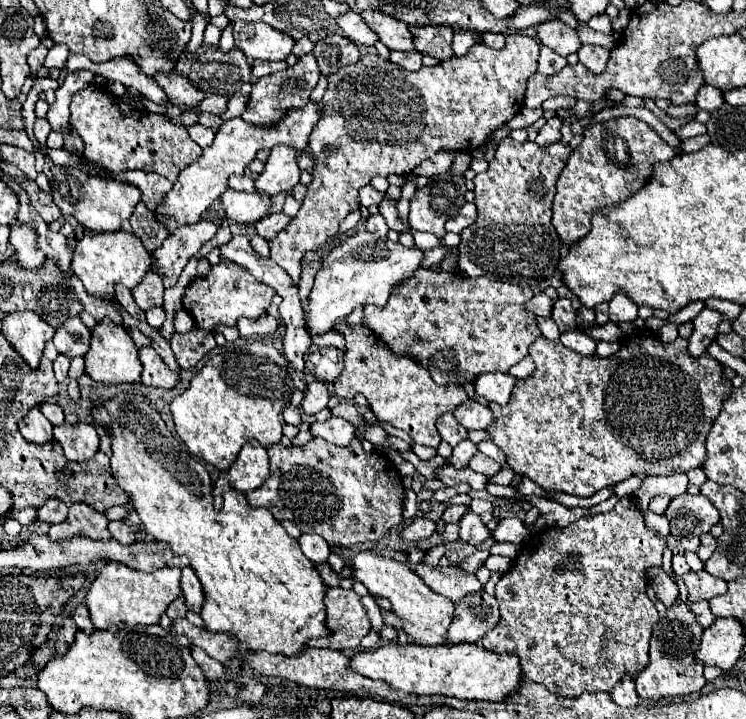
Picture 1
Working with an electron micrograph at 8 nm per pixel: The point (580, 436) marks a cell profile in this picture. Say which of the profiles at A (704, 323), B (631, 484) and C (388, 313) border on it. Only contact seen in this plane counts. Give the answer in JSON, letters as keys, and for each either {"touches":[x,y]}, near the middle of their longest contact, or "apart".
{"A":{"touches":[691,353]},"B":{"touches":[627,478]},"C":{"touches":[531,343]}}

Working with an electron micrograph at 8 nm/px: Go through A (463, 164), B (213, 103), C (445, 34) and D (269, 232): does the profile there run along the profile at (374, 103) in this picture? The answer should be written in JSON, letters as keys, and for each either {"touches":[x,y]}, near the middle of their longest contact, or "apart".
{"A":{"touches":[462,151]},"B":"apart","C":{"touches":[447,59]},"D":{"touches":[281,230]}}

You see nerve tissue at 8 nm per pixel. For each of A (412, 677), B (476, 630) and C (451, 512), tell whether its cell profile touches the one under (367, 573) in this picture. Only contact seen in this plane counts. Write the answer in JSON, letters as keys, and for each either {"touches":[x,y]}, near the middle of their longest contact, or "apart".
{"A":{"touches":[427,646]},"B":{"touches":[451,622]},"C":"apart"}

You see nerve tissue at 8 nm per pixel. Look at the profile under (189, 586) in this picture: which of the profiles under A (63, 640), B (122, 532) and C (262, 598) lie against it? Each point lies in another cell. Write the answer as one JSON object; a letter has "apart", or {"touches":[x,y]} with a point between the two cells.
{"A":"apart","B":"apart","C":{"touches":[200,586]}}

